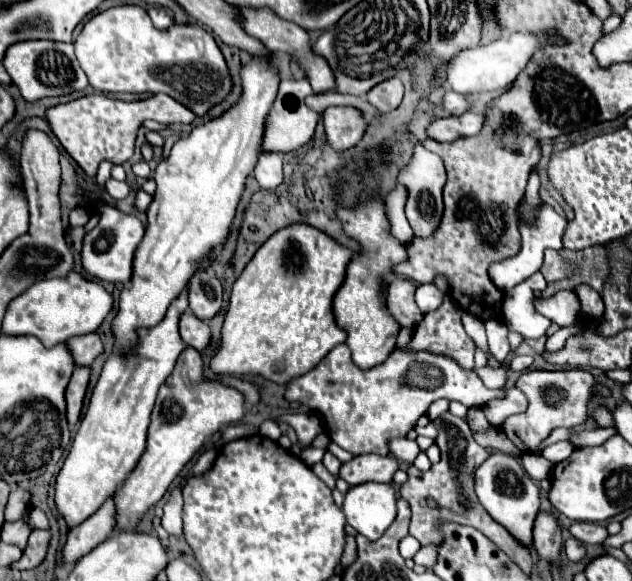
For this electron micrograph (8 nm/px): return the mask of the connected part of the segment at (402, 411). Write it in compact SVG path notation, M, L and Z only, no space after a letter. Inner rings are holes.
M346 344L330 350L316 368L292 380L286 390L288 400L302 402L308 408L320 412L326 420L326 432L330 440L354 456L386 456L388 440L406 436L434 400L458 400L468 408L480 408L490 400L504 396L504 388L488 390L474 372L462 370L452 358L432 352L402 354L394 350L382 366L364 372L354 366Z

